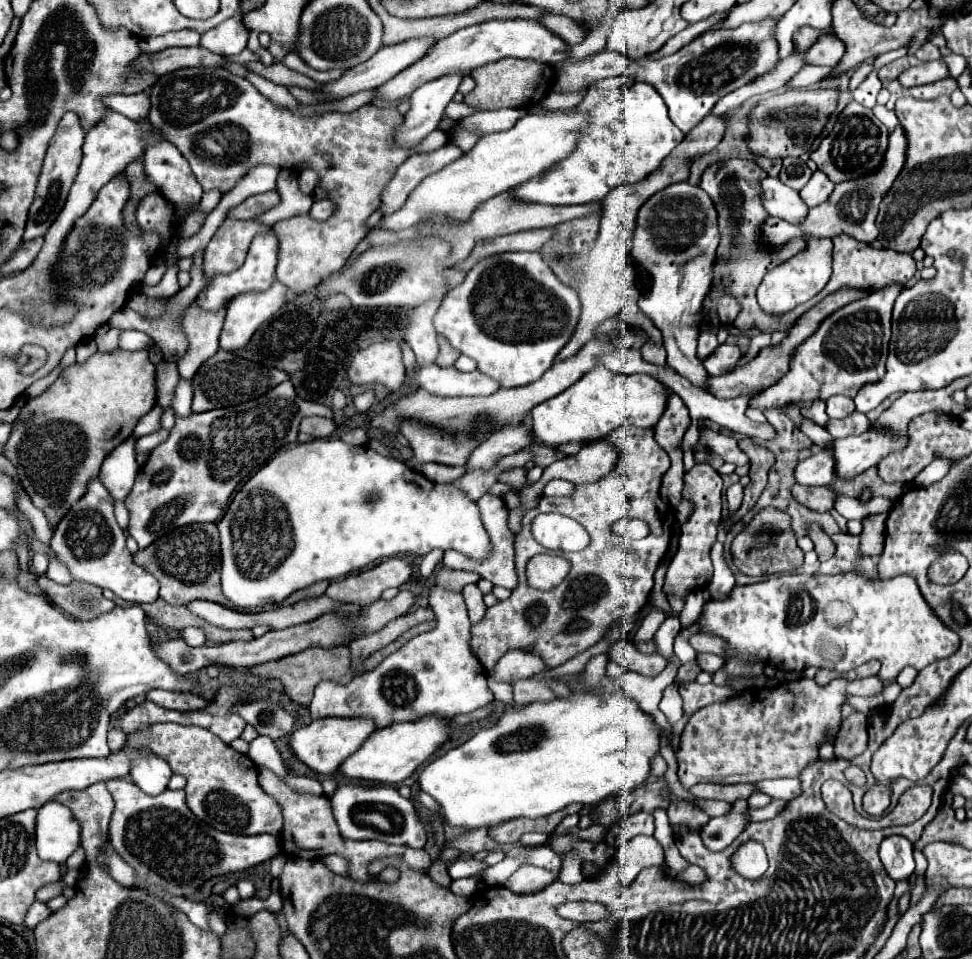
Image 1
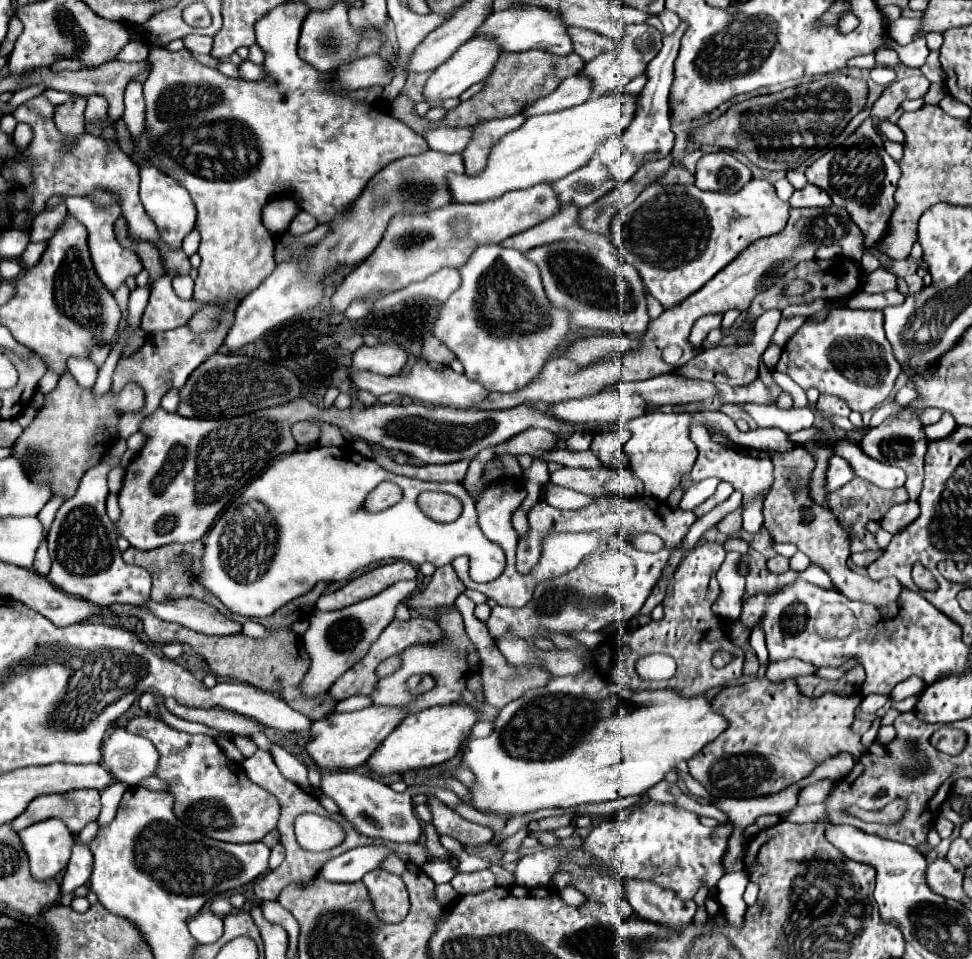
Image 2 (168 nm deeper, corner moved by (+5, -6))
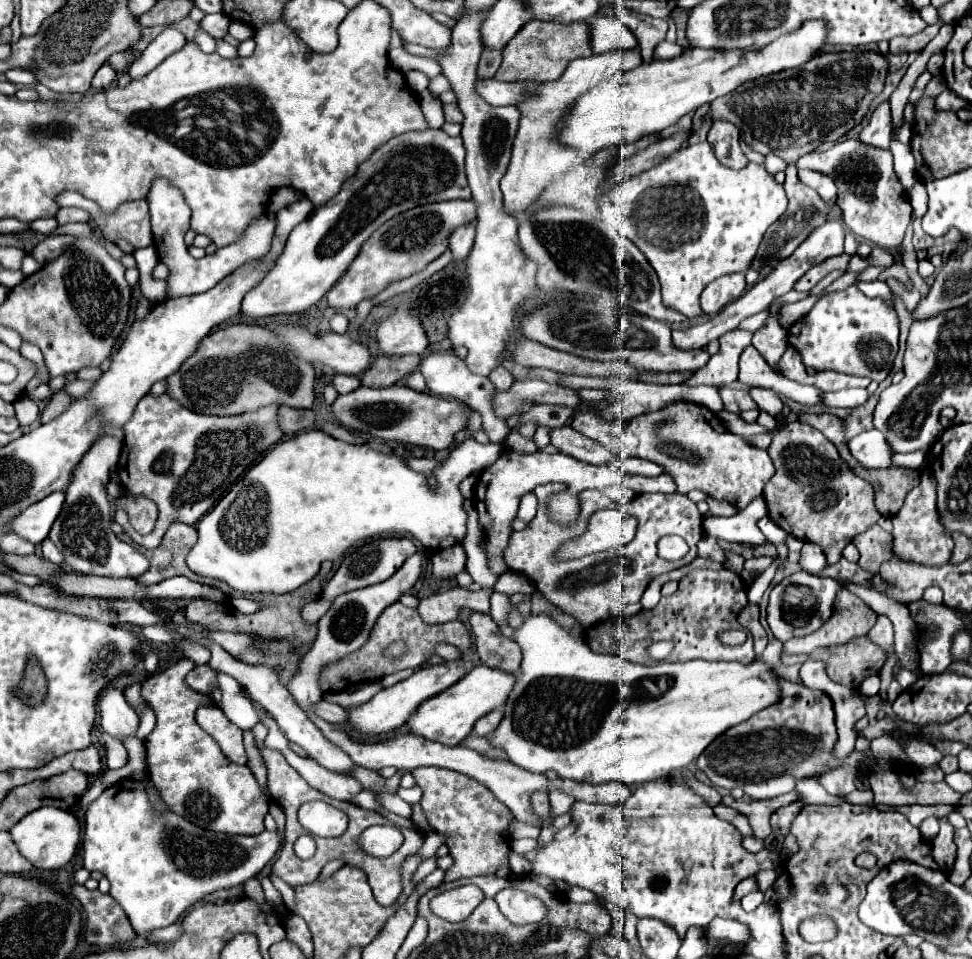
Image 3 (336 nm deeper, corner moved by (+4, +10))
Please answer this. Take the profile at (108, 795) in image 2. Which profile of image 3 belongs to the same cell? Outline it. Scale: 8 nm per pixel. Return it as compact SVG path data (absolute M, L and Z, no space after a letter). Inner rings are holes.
M101 732L103 740L105 740L105 748L107 748L107 768L116 770L122 768L127 764L127 750L125 746L115 740L113 736L109 736L107 732Z

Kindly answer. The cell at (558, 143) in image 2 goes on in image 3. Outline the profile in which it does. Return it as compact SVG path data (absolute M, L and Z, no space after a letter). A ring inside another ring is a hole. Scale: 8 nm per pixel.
M805 20L797 30L779 36L777 40L773 40L771 44L767 44L759 50L687 48L681 56L675 56L669 60L653 60L653 64L641 64L633 70L627 70L627 72L621 72L621 74L609 78L607 82L599 84L595 90L583 94L575 102L571 112L565 116L561 132L559 132L559 140L561 140L561 144L577 148L585 156L591 156L607 146L631 144L631 142L639 140L641 136L669 128L681 116L695 112L697 108L701 108L705 104L711 104L713 100L717 100L719 96L725 96L727 92L733 92L743 82L757 80L761 76L771 76L771 74L777 74L783 70L799 68L801 64L805 64L805 62L813 60L817 54L821 54L825 40L827 40L827 22L825 20Z

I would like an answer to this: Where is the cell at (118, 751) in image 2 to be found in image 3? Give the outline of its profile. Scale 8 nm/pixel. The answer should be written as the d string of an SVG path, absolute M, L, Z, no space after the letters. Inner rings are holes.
M107 686L99 696L99 718L101 728L115 738L135 736L139 718L133 708L129 708L121 690Z

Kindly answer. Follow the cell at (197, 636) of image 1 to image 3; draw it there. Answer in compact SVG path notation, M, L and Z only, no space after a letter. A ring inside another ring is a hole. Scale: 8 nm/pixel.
M145 626L145 628L141 628L141 632L143 632L143 636L147 638L147 640L151 640L151 642L161 642L161 644L167 644L167 642L171 642L171 630L169 628L165 628L165 626Z

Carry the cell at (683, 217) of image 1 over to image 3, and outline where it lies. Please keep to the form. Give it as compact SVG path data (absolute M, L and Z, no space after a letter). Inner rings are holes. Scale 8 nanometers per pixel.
M709 142L689 144L669 154L665 162L641 174L625 176L621 182L599 196L601 220L635 242L635 246L647 256L659 276L665 306L679 310L689 320L705 316L699 306L699 296L707 284L723 274L747 272L751 268L763 234L779 220L779 216L783 216L785 210L787 196L783 186L771 174L767 174L761 164L749 162L743 170L723 168L715 158Z

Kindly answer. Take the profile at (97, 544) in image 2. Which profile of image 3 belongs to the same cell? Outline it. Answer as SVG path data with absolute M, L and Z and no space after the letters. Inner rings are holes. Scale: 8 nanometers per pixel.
M103 436L99 442L91 446L91 450L83 456L77 464L73 480L69 484L67 500L59 520L55 520L49 538L51 542L67 554L67 566L77 574L95 574L95 576L109 576L109 578L137 578L139 574L147 572L149 562L143 554L139 554L131 544L117 540L111 532L111 504L107 498L107 482L109 472L117 464L121 454L121 440L113 436Z

